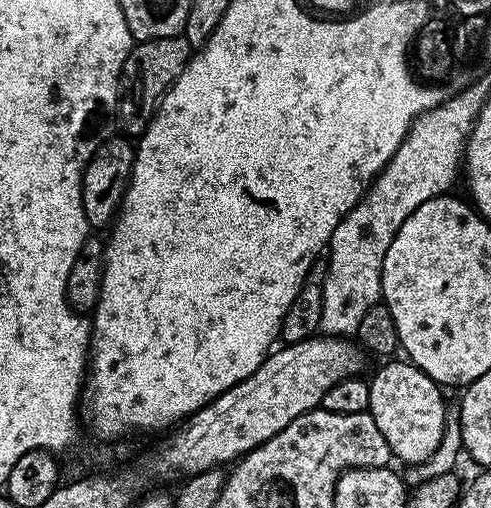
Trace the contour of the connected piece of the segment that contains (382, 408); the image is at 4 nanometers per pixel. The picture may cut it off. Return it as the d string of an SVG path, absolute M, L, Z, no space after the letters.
M390 359L375 377L369 378L370 382L370 407L372 419L376 419L376 427L380 427L380 435L388 443L391 454L410 465L422 465L442 445L446 437L446 401L442 398L443 386L436 384L422 369L410 364L409 360Z

